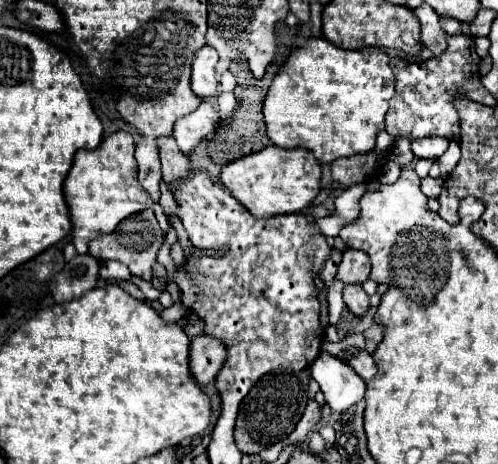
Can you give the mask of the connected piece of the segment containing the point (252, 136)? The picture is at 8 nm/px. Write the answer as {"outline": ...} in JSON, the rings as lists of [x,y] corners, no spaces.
{"outline":[[[237,87],[235,89],[235,97],[237,97],[239,107],[231,115],[231,121],[221,123],[217,133],[209,141],[209,157],[219,167],[223,167],[223,165],[227,165],[227,163],[231,163],[231,161],[235,161],[235,159],[239,159],[243,155],[255,153],[255,151],[269,145],[269,137],[265,135],[265,121],[263,121],[263,113],[261,113],[265,93],[267,93],[265,87]]]}

